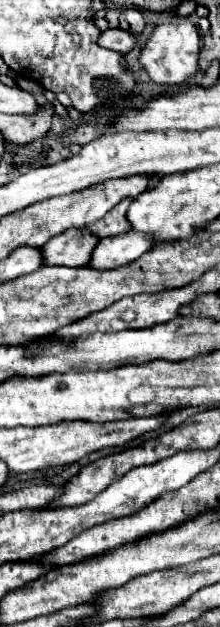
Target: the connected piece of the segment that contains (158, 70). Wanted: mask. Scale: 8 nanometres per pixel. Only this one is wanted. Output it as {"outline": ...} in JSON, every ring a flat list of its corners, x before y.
{"outline":[[162,19,142,47,140,63,156,85,178,87,188,83,198,73,198,51,200,51,200,33,190,19]]}

